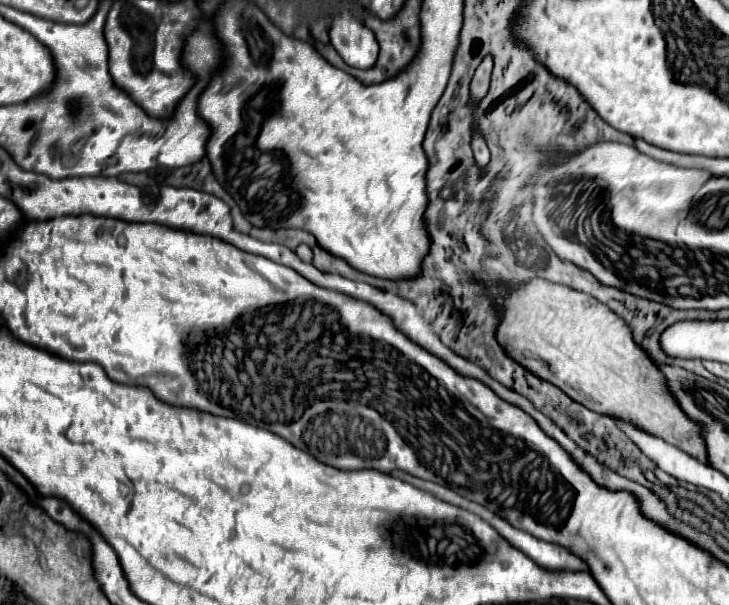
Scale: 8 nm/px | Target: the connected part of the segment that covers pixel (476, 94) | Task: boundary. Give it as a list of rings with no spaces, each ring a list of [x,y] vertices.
[[[486,57],[480,63],[480,67],[476,69],[476,75],[470,83],[470,95],[472,95],[470,101],[478,103],[480,99],[484,99],[484,95],[488,93],[488,87],[490,87],[490,75],[492,75],[492,59]]]

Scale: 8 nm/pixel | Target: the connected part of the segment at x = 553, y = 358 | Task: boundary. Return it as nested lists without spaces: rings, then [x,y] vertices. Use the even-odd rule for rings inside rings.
[[[532,279],[530,283],[522,285],[512,293],[504,289],[492,289],[492,293],[496,295],[496,301],[502,307],[502,321],[496,331],[496,337],[500,339],[500,345],[506,347],[506,351],[518,363],[524,363],[524,367],[528,367],[532,373],[554,383],[568,397],[582,403],[590,411],[612,419],[628,421],[634,427],[640,427],[642,431],[666,443],[672,443],[674,447],[686,451],[700,463],[708,465],[708,451],[704,447],[702,423],[684,415],[662,371],[658,371],[658,367],[654,367],[648,355],[644,355],[644,351],[636,347],[636,343],[632,343],[632,335],[628,335],[628,327],[624,327],[624,321],[616,317],[614,311],[608,311],[608,307],[592,299],[592,295],[580,293],[564,285],[548,283],[544,279]]]

